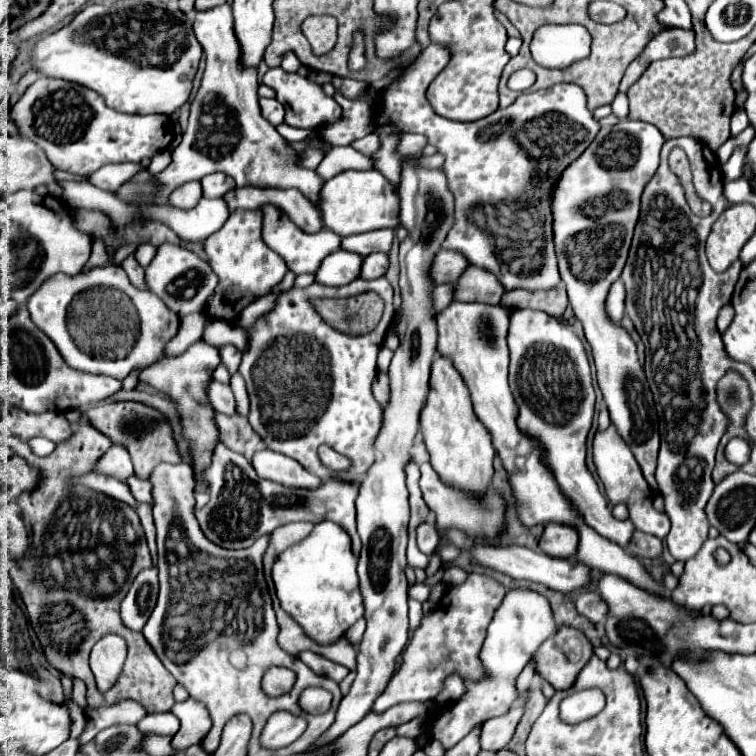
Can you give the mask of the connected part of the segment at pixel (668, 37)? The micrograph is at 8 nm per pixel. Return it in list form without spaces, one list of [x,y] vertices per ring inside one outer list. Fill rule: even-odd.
[[[669,28],[667,32],[657,34],[651,42],[647,44],[643,52],[629,64],[619,90],[627,92],[629,86],[643,74],[643,70],[663,58],[673,58],[673,56],[687,56],[695,50],[695,34],[691,30],[683,28]]]

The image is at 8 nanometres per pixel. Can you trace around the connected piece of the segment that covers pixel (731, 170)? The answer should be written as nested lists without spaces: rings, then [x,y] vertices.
[[[737,146],[731,154],[731,158],[723,164],[723,176],[725,180],[735,180],[743,176],[743,164],[747,156],[747,146]]]

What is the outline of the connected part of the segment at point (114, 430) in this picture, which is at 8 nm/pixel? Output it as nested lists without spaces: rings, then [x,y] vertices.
[[[123,400],[123,402],[113,402],[107,406],[89,408],[83,412],[83,416],[87,416],[87,420],[91,420],[91,424],[99,428],[99,432],[107,432],[113,444],[123,444],[127,452],[131,454],[131,460],[137,460],[137,468],[155,468],[161,462],[171,462],[171,464],[183,462],[183,456],[177,448],[177,442],[173,438],[173,430],[167,418],[159,410],[147,404]]]

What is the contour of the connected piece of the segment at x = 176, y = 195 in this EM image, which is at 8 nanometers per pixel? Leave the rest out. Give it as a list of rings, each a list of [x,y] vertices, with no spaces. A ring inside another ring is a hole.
[[[193,180],[193,182],[187,182],[181,188],[177,188],[169,196],[169,204],[171,206],[177,206],[177,208],[183,208],[183,210],[189,210],[189,208],[193,208],[201,200],[201,196],[203,196],[201,182],[199,180]]]

